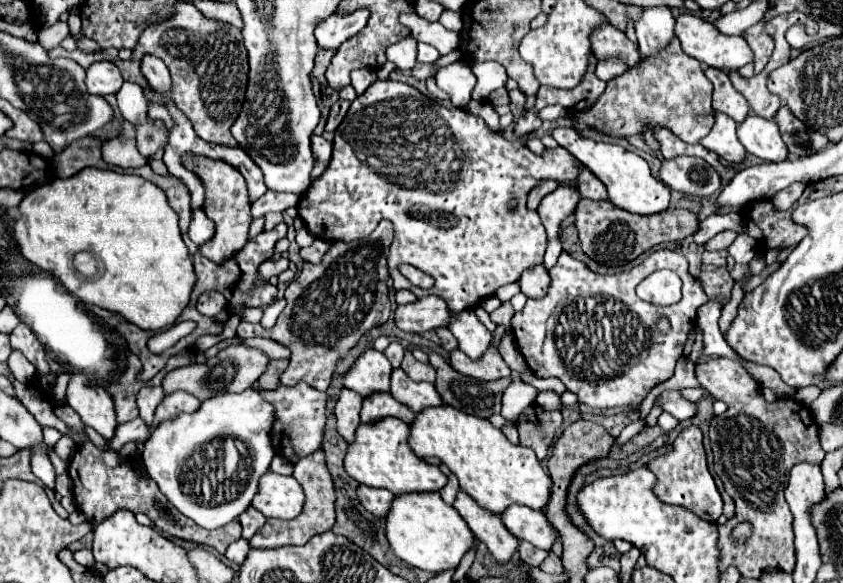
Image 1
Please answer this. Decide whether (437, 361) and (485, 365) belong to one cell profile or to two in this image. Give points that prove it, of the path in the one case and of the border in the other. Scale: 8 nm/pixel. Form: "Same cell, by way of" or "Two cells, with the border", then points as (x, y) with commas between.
Two cells, with the border (450, 363), (455, 371), (475, 379), (482, 379), (483, 381), (494, 381), (495, 379), (509, 377)

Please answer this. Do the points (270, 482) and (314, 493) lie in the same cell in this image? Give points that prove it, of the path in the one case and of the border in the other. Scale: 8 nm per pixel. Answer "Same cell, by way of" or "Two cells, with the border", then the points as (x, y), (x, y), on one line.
Two cells, with the border (267, 518), (294, 519), (303, 510), (305, 500), (303, 488), (301, 487), (301, 485), (299, 485), (299, 482), (292, 476)

